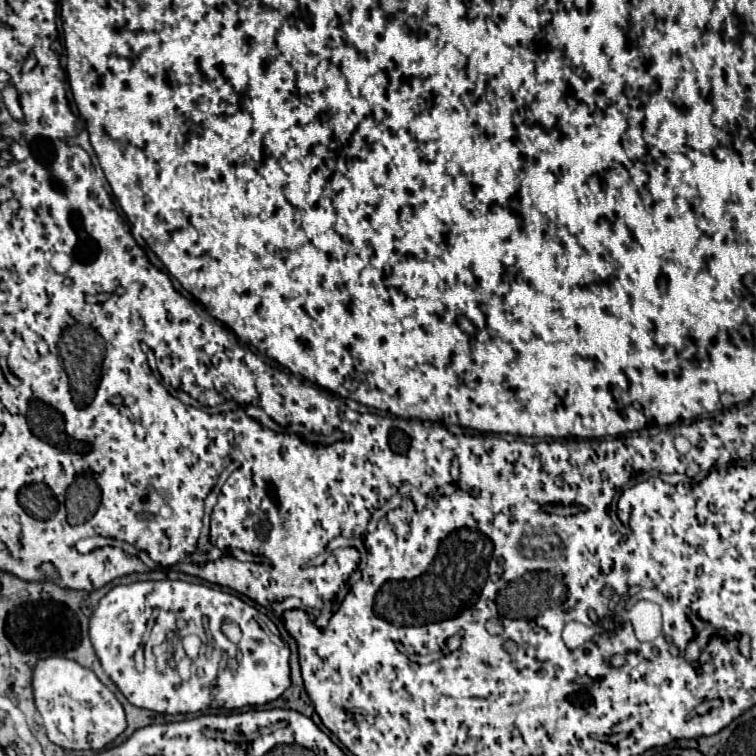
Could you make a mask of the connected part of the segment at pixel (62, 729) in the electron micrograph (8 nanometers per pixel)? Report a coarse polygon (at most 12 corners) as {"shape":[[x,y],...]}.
{"shape":[[61,656],[33,672],[53,744],[103,750],[127,728],[115,694]]}

